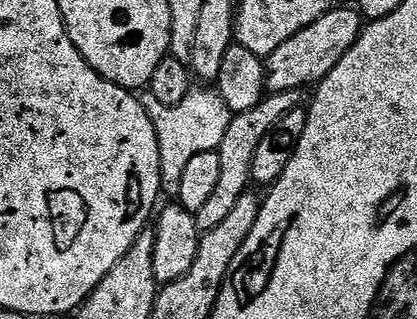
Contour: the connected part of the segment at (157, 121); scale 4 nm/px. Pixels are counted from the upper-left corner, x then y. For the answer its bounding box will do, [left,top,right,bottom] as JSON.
[141,87,230,199]

